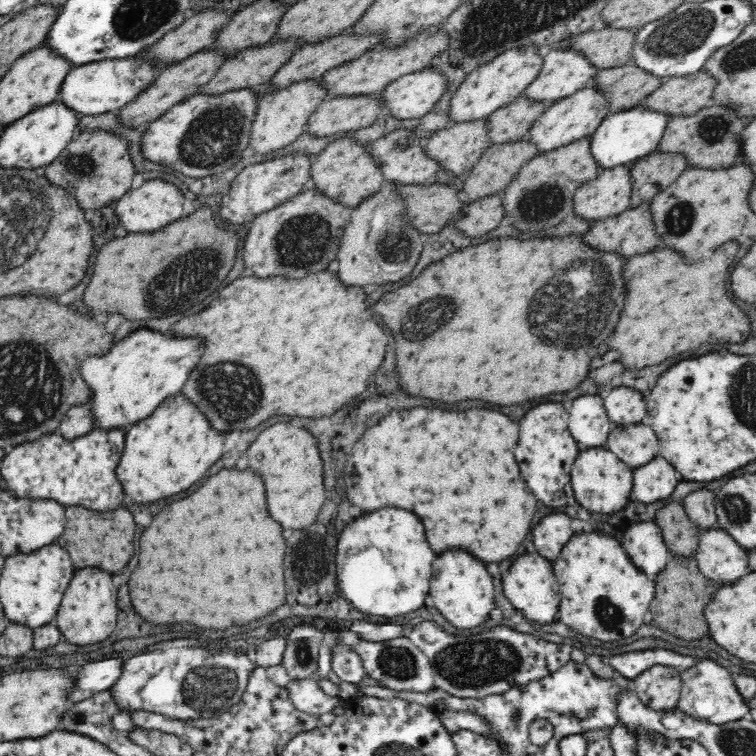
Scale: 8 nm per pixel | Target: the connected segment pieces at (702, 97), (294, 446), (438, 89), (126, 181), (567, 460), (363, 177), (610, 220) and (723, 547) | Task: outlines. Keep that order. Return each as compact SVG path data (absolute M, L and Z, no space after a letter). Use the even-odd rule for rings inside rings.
M704 70L686 76L669 77L642 104L650 110L670 116L694 114L712 105L716 83L717 80Z
M274 424L260 432L260 436L246 450L246 456L250 460L250 468L264 478L272 518L280 522L284 530L308 528L316 520L316 514L326 500L326 490L322 486L322 460L316 438L304 428Z
M436 68L400 76L381 93L386 112L396 118L413 119L428 114L447 91L448 77Z
M84 130L77 132L72 142L64 148L52 164L44 166L44 174L56 186L68 186L76 196L80 208L96 210L122 198L132 189L132 178L137 172L128 152L130 142L126 137L110 130Z
M558 402L540 404L530 412L526 412L524 418L520 420L520 440L514 450L514 456L526 484L546 506L560 508L574 504L570 476L572 464L580 451L578 448L580 445L574 442L574 437L568 432L568 412Z
M342 137L332 141L326 148L314 156L311 166L311 185L315 185L334 202L351 208L358 206L364 198L370 197L370 195L380 190L380 186L384 182L386 181L384 180L382 169L373 161L368 146L355 138Z
M642 203L640 206L616 214L616 216L608 216L593 222L591 228L583 238L583 241L590 247L597 250L610 250L617 252L627 259L640 254L640 252L648 252L654 246L660 244L661 238L655 229L655 222L651 213L651 203Z
M723 529L703 530L694 558L704 578L722 584L730 584L750 572L746 549Z

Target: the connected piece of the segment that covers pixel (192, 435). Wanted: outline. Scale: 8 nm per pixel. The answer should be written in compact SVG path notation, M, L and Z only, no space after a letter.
M184 396L164 400L150 418L140 420L125 432L126 448L116 474L124 482L124 490L134 502L146 504L174 496L194 486L224 452L224 434L212 428L208 418Z

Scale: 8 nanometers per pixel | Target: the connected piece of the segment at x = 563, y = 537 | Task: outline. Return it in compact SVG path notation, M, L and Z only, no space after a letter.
M550 514L536 524L532 530L532 540L544 558L556 558L562 550L562 544L572 538L574 532L570 522L570 517L566 514Z

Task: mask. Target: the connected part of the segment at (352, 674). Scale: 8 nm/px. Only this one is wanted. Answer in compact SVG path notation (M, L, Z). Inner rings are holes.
M340 642L331 645L330 668L341 680L357 684L367 675L360 655L352 647Z

